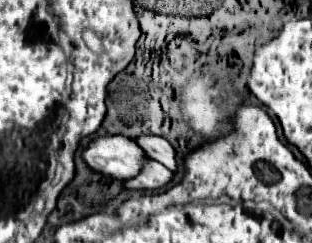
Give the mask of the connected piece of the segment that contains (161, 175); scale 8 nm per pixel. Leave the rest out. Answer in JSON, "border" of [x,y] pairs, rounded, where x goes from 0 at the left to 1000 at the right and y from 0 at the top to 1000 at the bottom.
{"border":[[[471,658],[458,708],[420,741],[401,749],[401,765],[413,782],[510,782],[529,757],[542,757],[554,741],[554,708],[535,700],[522,675]]]}

